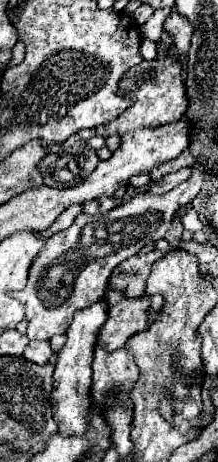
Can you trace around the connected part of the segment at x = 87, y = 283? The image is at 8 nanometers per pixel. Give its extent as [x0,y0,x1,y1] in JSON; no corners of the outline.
[18,169,202,339]

